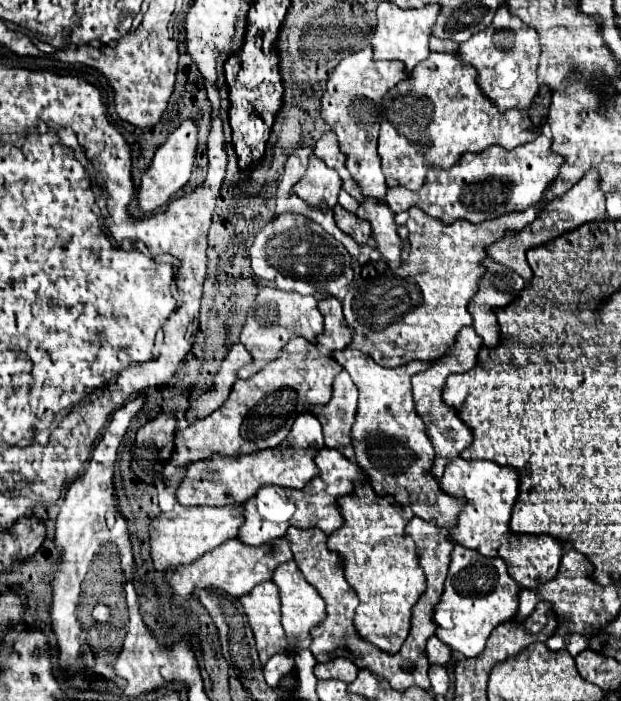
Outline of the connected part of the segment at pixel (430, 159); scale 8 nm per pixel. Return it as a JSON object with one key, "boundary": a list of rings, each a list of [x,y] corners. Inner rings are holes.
{"boundary":[[[432,52],[404,82],[384,96],[378,154],[390,188],[404,186],[418,190],[430,168],[448,170],[464,152],[480,152],[494,144],[512,150],[542,133],[530,122],[526,111],[500,112],[480,92],[474,78],[476,70],[460,62],[456,54]]]}

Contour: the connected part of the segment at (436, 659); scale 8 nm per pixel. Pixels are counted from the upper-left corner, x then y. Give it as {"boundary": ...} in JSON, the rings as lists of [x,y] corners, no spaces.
{"boundary":[[[430,636],[426,642],[426,656],[430,664],[446,664],[450,660],[450,648],[444,646],[436,636]]]}

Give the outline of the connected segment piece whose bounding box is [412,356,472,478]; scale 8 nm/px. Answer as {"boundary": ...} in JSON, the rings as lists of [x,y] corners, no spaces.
{"boundary":[[[444,356],[440,360],[436,360],[426,372],[418,372],[414,378],[412,378],[412,394],[414,394],[414,402],[416,402],[416,412],[420,412],[420,418],[424,420],[424,426],[426,426],[426,432],[430,436],[430,442],[434,446],[434,466],[432,466],[432,476],[434,478],[440,478],[442,472],[444,472],[444,466],[456,458],[466,446],[472,444],[472,430],[456,416],[456,412],[452,408],[448,408],[440,394],[442,394],[442,386],[444,386],[444,380],[448,374],[452,372],[462,372],[462,366],[458,364],[456,358],[452,356]]]}

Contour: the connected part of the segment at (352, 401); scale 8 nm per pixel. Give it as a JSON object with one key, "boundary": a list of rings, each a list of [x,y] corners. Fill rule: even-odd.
{"boundary":[[[342,370],[332,384],[332,400],[324,406],[316,406],[316,410],[308,410],[322,424],[324,446],[338,450],[348,460],[354,460],[350,428],[356,414],[356,402],[358,390],[348,378],[348,372]]]}

